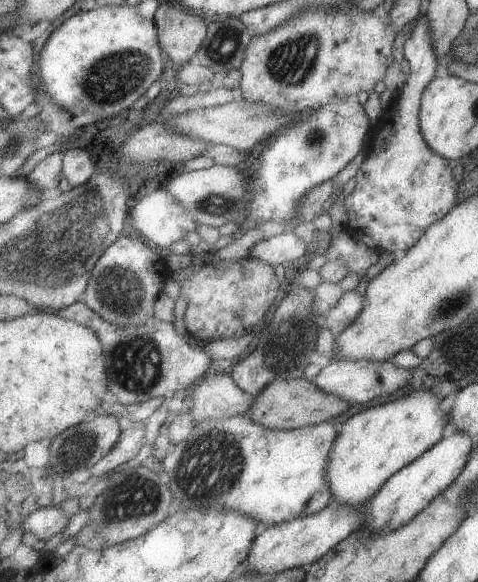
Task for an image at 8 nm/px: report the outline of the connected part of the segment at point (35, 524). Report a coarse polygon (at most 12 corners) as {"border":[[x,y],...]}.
{"border":[[61,507],[39,509],[23,532],[47,541],[61,534],[71,516]]}

